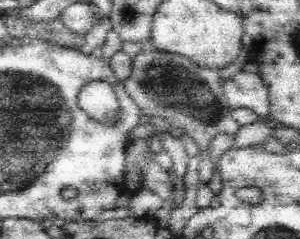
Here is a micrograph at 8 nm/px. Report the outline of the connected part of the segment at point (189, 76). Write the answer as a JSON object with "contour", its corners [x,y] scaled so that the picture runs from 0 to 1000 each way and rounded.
{"contour":[[[477,176],[463,218],[440,238],[433,314],[407,343],[420,389],[470,452],[473,490],[540,485],[577,531],[610,544],[610,556],[650,582],[663,623],[680,623],[693,590],[733,556],[780,569],[803,523],[777,494],[773,452],[763,444],[740,364],[743,335],[727,293],[670,285],[620,238],[587,222],[533,213],[503,176]]]}

